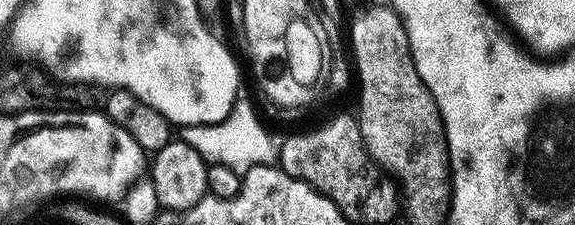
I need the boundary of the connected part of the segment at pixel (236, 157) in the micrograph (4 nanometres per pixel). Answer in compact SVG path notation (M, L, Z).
M238 98L234 102L234 106L230 110L230 114L226 114L226 118L222 118L222 122L217 124L186 124L179 129L179 139L185 140L190 146L194 146L194 150L198 150L198 154L202 154L202 158L207 160L209 164L221 164L222 166L230 166L230 170L238 173L249 172L254 166L262 166L263 164L275 165L278 160L278 144L270 133L264 129L264 124L260 121L260 116L256 113L256 108L250 101L245 98Z

